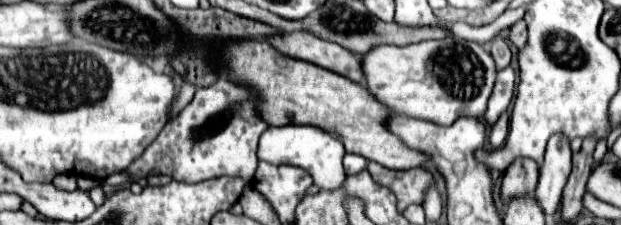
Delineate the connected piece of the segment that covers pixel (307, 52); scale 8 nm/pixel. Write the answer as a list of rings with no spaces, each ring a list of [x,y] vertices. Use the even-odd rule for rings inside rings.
[[[292,32],[292,34],[284,34],[280,38],[276,36],[270,40],[272,40],[270,44],[284,56],[322,66],[326,70],[332,70],[360,84],[364,82],[362,58],[352,54],[350,50],[344,50],[338,44],[316,38],[310,32]]]

